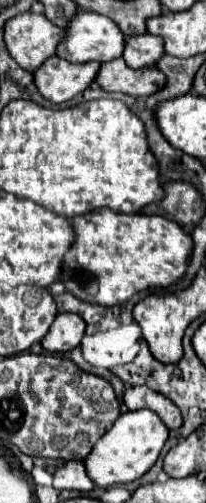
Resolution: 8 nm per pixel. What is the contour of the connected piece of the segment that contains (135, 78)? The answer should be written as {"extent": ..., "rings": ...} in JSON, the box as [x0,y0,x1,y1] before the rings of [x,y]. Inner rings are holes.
{"extent":[97,58,165,96],"rings":[[[123,58],[105,62],[97,74],[97,84],[107,92],[123,92],[129,96],[149,96],[165,86],[165,74],[159,68],[129,68]]]}

